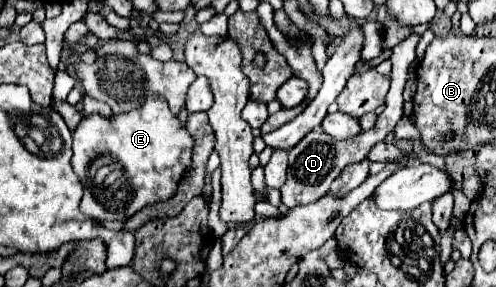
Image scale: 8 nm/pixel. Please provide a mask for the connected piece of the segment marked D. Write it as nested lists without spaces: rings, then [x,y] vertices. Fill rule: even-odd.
[[[410,35],[408,39],[404,39],[402,43],[398,43],[394,49],[392,49],[392,83],[390,83],[390,91],[386,95],[386,107],[384,111],[378,115],[376,119],[376,125],[368,131],[360,131],[358,135],[350,137],[350,139],[344,139],[344,141],[338,141],[326,133],[318,133],[318,131],[312,131],[310,135],[306,135],[296,147],[292,147],[288,151],[290,155],[290,167],[288,167],[288,179],[286,183],[282,185],[280,193],[282,193],[282,203],[284,205],[306,205],[306,203],[312,203],[320,197],[324,197],[330,189],[330,183],[342,173],[342,169],[350,163],[358,163],[362,161],[370,149],[384,141],[384,137],[388,133],[392,133],[392,129],[396,127],[396,123],[400,121],[402,117],[402,105],[404,105],[404,99],[402,99],[402,91],[404,91],[404,85],[406,85],[406,69],[408,65],[416,59],[414,55],[414,49],[416,49],[416,43],[418,43],[418,35]]]

